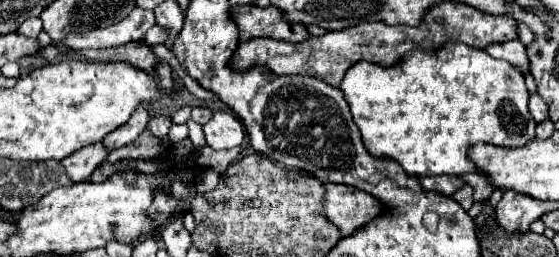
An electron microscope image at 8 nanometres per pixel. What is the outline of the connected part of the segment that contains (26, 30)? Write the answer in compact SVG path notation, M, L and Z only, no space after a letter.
M28 19L18 27L18 33L22 33L24 37L38 37L38 33L42 31L42 21L40 19Z

